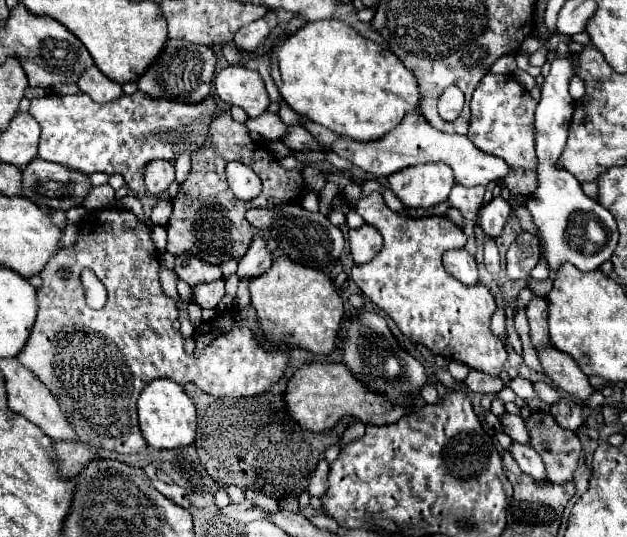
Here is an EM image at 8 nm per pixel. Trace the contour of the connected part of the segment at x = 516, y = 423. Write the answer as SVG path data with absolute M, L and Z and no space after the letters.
M503 413L499 415L499 421L501 421L501 427L503 431L517 443L529 443L529 433L525 431L525 423L519 415L511 415L511 413Z

